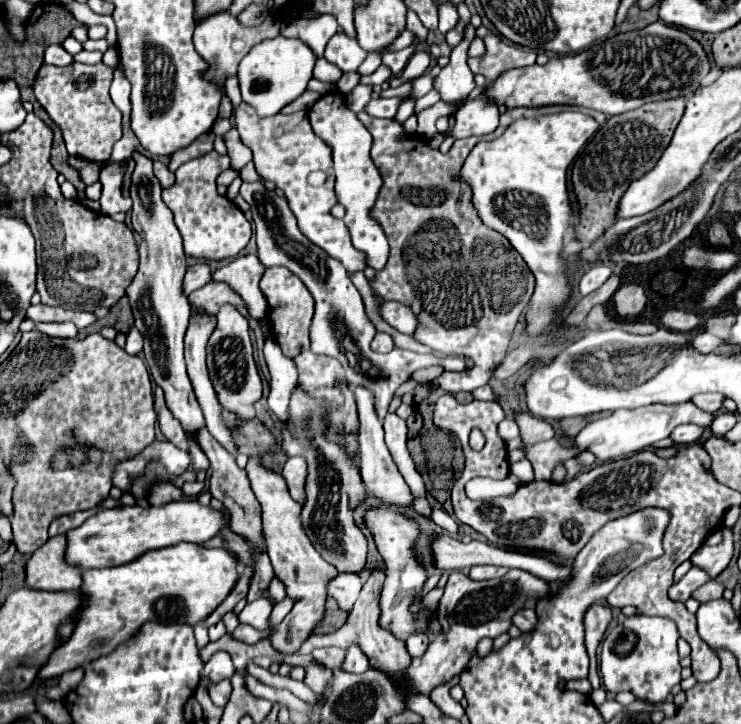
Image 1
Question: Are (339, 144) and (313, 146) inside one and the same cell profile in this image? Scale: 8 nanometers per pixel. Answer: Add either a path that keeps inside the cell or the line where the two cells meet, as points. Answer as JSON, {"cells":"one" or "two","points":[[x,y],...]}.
{"cells":"two","points":[[307,111],[314,134],[317,134],[330,147],[335,172],[335,193],[338,203]]}

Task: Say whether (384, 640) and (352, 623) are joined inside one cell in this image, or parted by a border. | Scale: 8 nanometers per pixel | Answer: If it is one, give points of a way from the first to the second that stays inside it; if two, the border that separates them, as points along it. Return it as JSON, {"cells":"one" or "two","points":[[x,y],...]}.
{"cells":"one","points":[[370,626]]}

